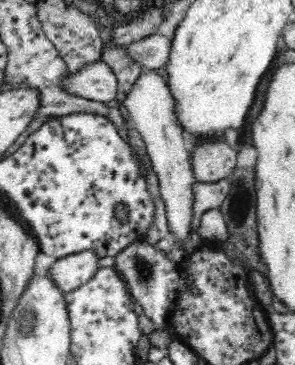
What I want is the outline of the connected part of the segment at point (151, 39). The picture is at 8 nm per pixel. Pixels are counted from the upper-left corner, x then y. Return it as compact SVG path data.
M158 32L140 41L126 45L130 55L148 69L162 68L170 60L172 35Z

